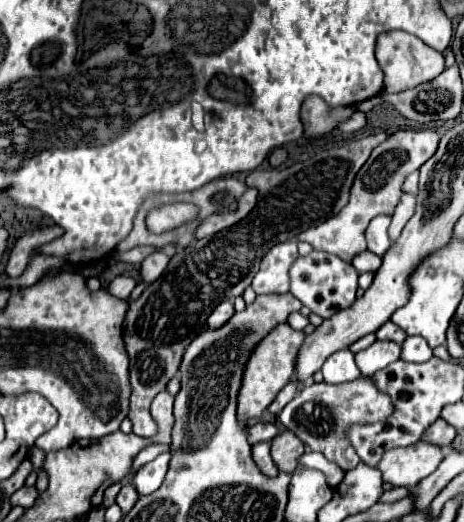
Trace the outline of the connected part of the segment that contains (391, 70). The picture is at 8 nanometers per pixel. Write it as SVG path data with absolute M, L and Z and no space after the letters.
M387 31L377 37L375 57L385 73L385 93L399 93L435 79L445 69L445 59L439 51L425 45L419 37L405 31Z

